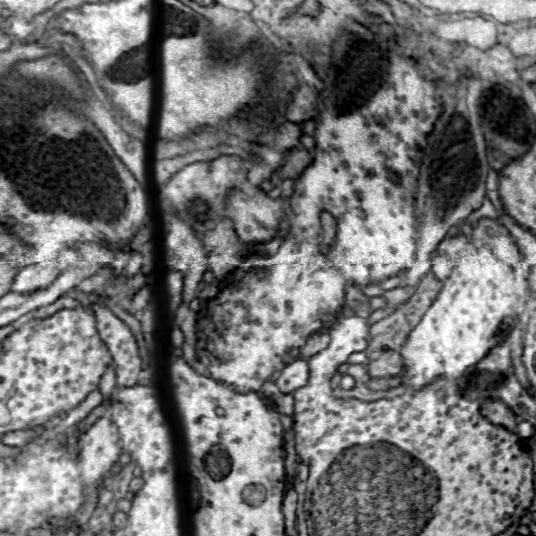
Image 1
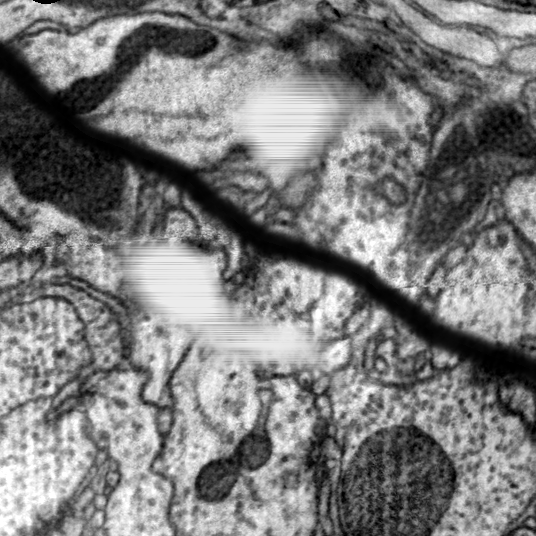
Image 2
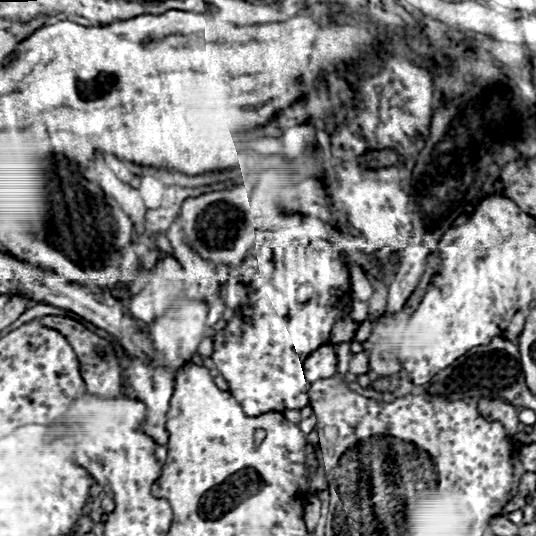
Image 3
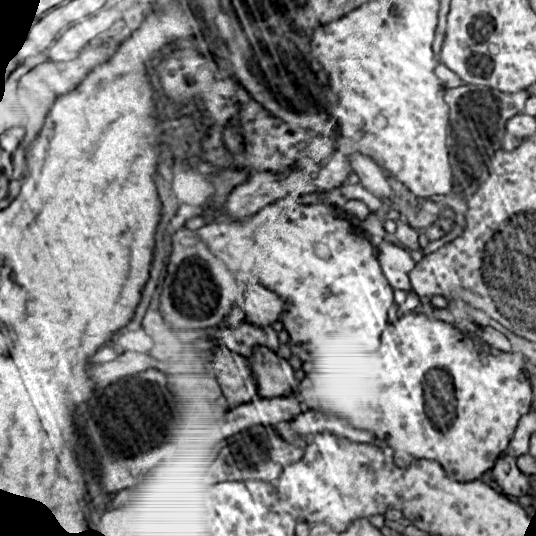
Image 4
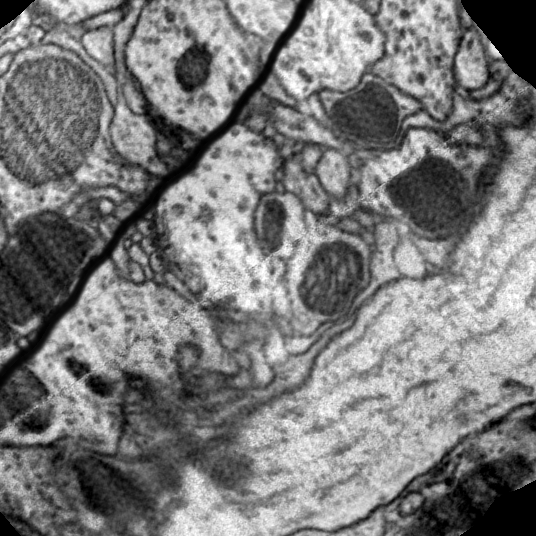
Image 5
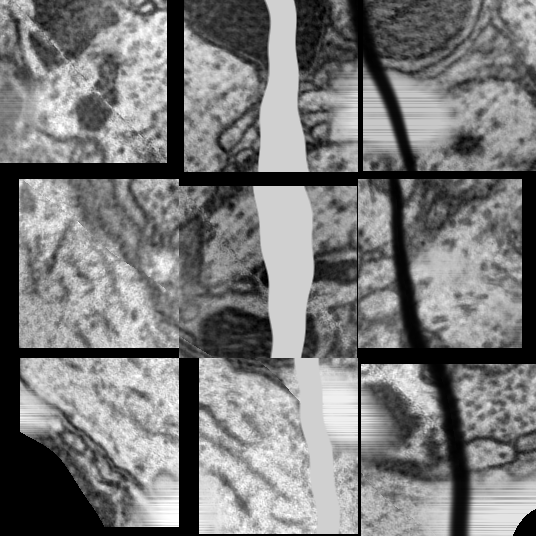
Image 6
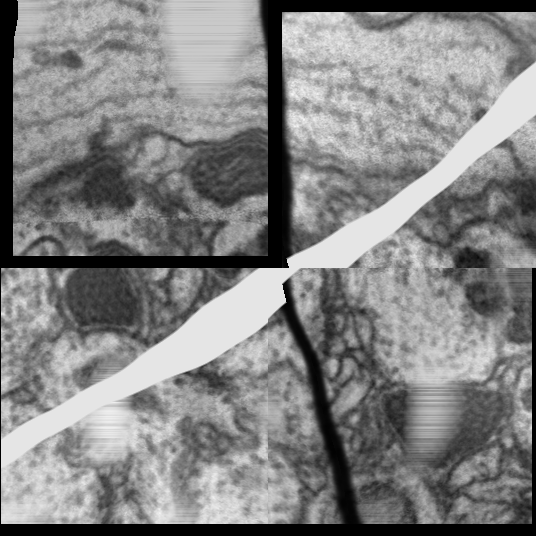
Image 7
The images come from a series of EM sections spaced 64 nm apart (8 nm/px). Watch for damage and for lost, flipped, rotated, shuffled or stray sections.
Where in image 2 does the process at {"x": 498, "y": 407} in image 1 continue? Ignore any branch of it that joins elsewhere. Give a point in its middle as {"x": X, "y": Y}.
{"x": 519, "y": 398}

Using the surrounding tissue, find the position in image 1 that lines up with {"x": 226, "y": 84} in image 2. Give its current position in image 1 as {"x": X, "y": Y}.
{"x": 219, "y": 66}

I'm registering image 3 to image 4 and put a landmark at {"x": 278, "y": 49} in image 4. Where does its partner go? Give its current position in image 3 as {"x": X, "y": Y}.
{"x": 466, "y": 166}

